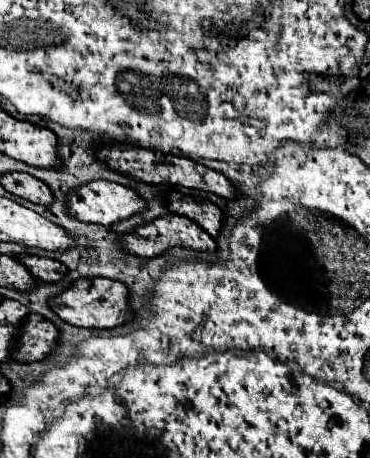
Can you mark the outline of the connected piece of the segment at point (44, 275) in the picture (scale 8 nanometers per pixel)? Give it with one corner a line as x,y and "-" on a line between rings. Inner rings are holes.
20,254
18,256
20,262
24,262
24,266
32,272
34,278
42,280
42,282
58,282
66,276
68,268
52,258
40,258
40,256
28,256
28,254

